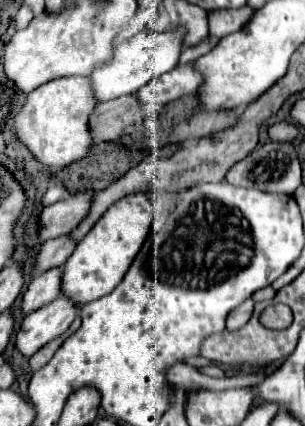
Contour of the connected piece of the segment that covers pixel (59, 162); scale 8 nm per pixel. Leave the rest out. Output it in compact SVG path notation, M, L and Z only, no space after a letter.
M56 78L46 86L28 94L26 104L16 114L16 136L42 164L50 168L64 168L80 158L86 158L92 148L92 134L88 134L88 118L96 110L98 102L92 98L92 82L82 78Z

